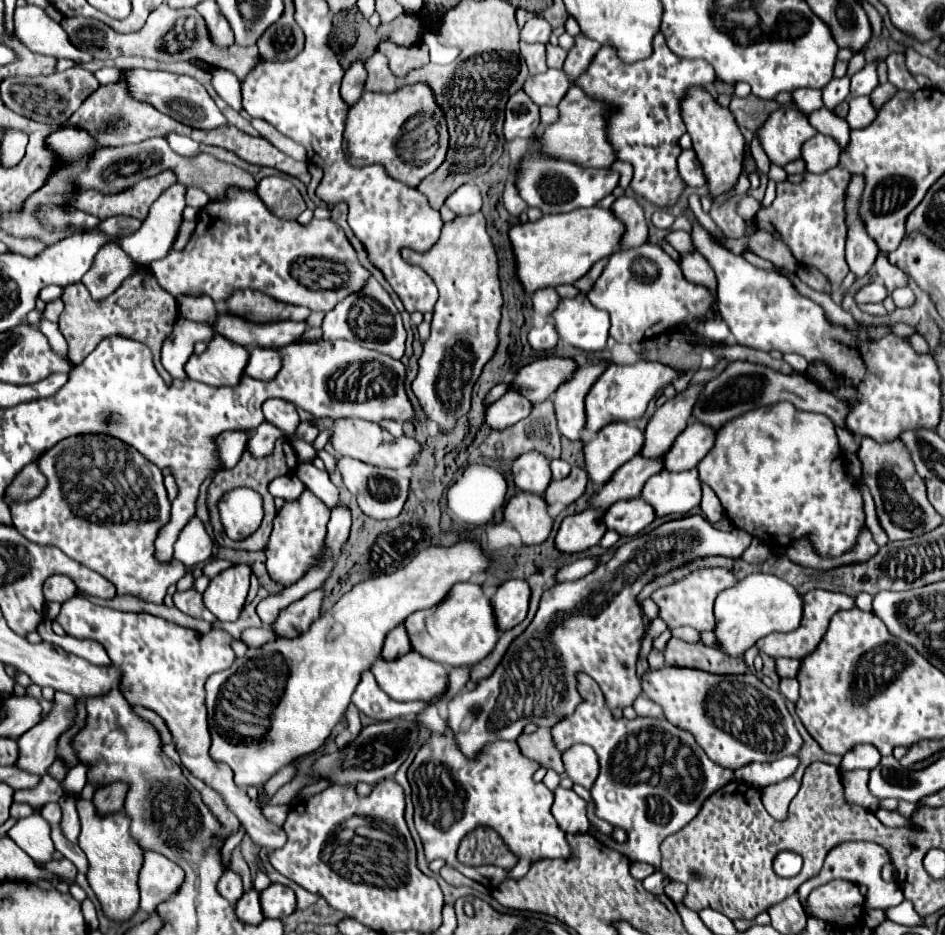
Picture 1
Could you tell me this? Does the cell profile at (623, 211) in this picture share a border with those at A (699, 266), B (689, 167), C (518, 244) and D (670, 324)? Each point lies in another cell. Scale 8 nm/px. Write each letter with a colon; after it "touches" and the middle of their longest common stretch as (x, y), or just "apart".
A: apart
B: apart
C: touches (620, 223)
D: touches (634, 247)

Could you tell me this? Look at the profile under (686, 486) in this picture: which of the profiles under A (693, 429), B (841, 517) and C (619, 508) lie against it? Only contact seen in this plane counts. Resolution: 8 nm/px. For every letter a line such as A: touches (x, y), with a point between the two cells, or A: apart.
A: touches (679, 471)
B: touches (698, 474)
C: touches (649, 505)

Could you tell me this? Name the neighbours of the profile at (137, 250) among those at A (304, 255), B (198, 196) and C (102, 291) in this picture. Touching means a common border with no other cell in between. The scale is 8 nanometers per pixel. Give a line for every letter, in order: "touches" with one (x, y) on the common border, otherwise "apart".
A: touches (160, 258)
B: touches (185, 196)
C: touches (125, 252)

